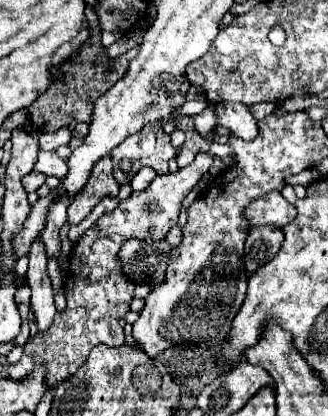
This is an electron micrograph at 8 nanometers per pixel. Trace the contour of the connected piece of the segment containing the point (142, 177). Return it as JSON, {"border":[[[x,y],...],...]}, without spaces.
{"border":[[[142,168],[142,170],[138,170],[136,176],[132,178],[130,186],[132,186],[134,190],[144,190],[144,188],[152,182],[154,176],[156,176],[156,170],[154,170],[154,168]]]}

